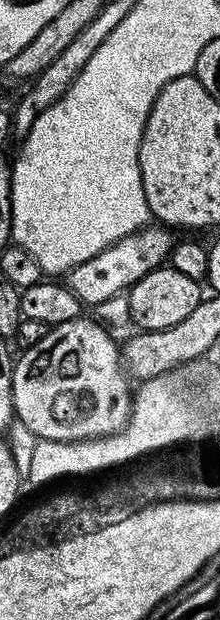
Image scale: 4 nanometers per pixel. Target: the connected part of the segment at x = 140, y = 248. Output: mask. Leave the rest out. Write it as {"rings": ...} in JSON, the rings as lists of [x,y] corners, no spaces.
{"rings":[[[147,224],[124,239],[112,243],[104,251],[92,255],[92,259],[72,267],[69,273],[65,274],[64,284],[70,288],[72,295],[76,295],[76,299],[80,299],[83,307],[106,305],[113,297],[118,297],[121,293],[123,296],[137,281],[144,279],[144,275],[167,264],[176,244],[176,237],[173,235],[175,236],[169,228],[161,224]]]}

